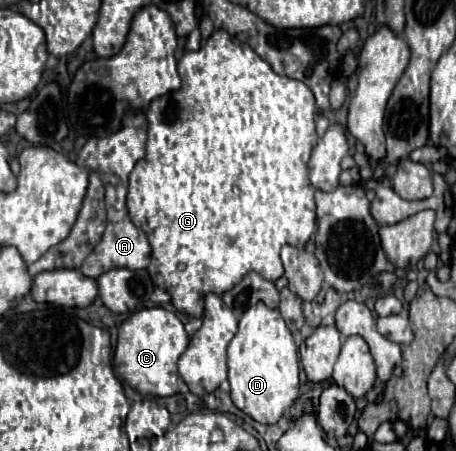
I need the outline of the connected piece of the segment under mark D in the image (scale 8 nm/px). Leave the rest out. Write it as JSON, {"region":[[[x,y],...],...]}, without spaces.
{"region":[[[264,303],[250,307],[242,315],[238,333],[228,345],[228,381],[234,405],[258,423],[278,423],[300,395],[298,373],[298,347],[280,311]]]}

